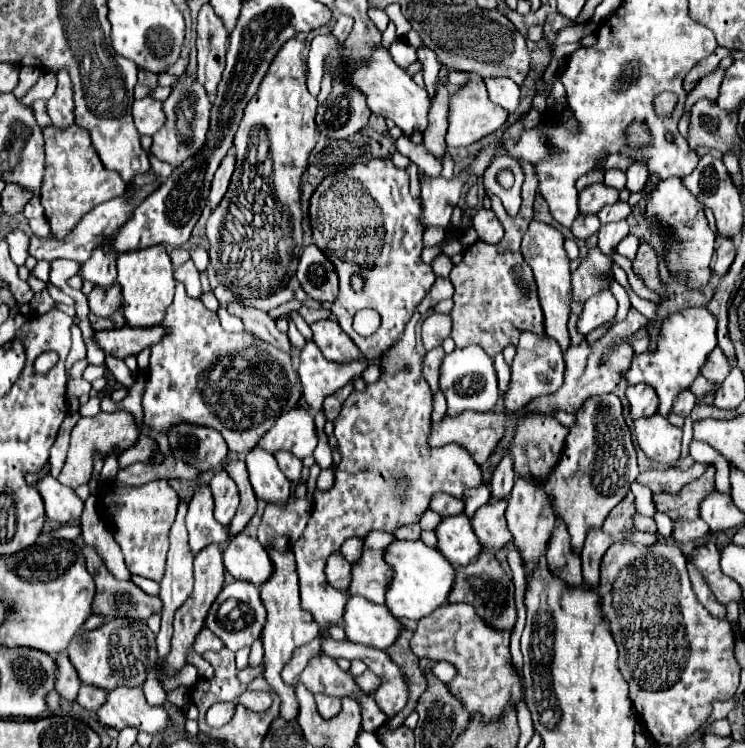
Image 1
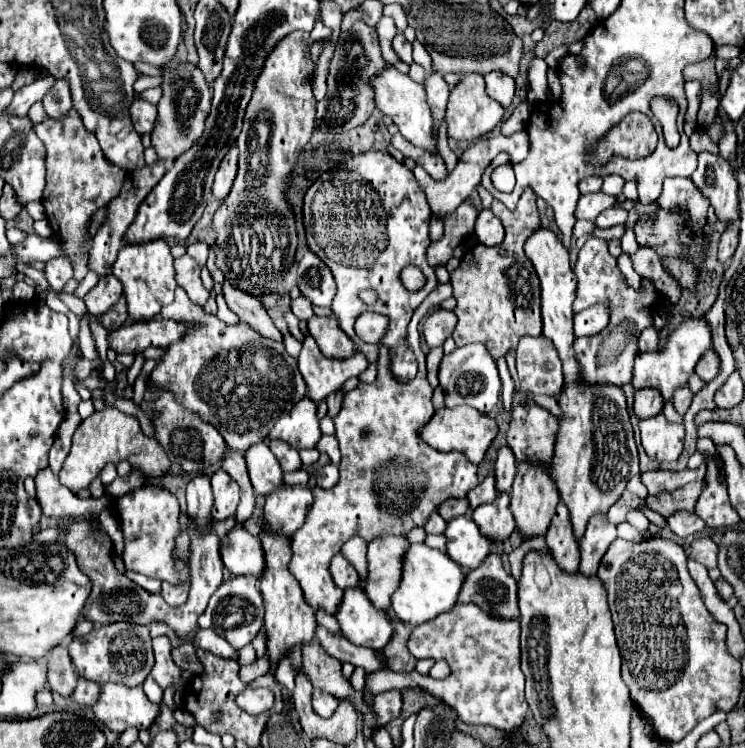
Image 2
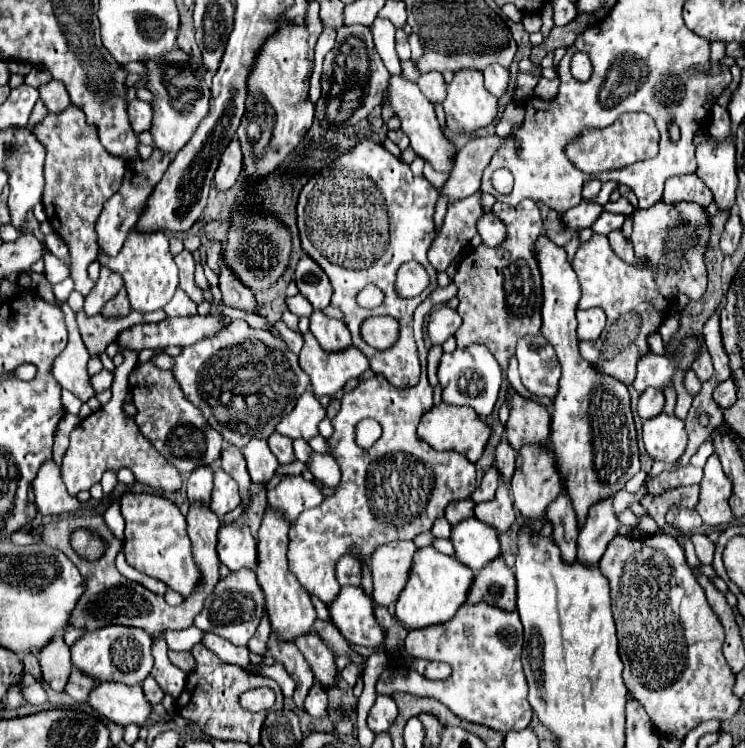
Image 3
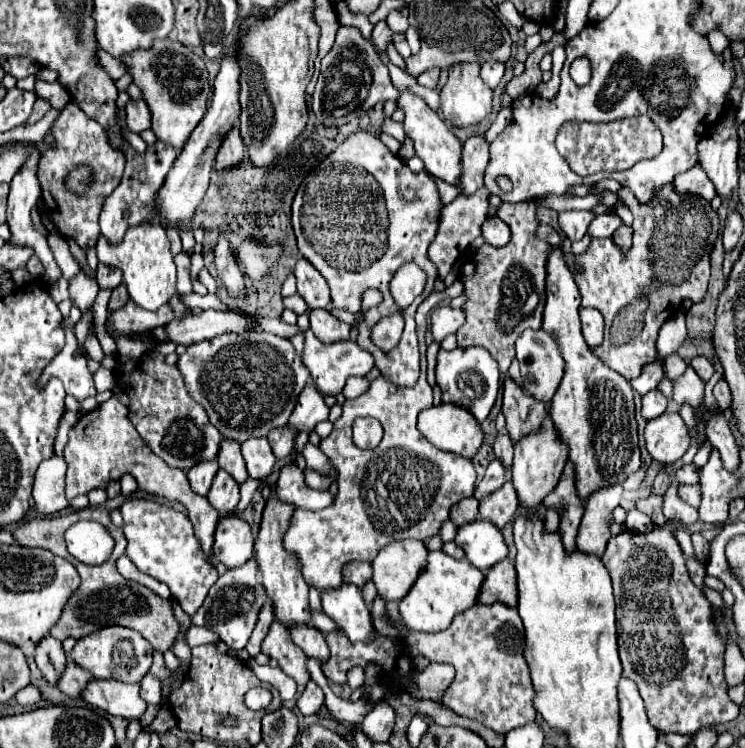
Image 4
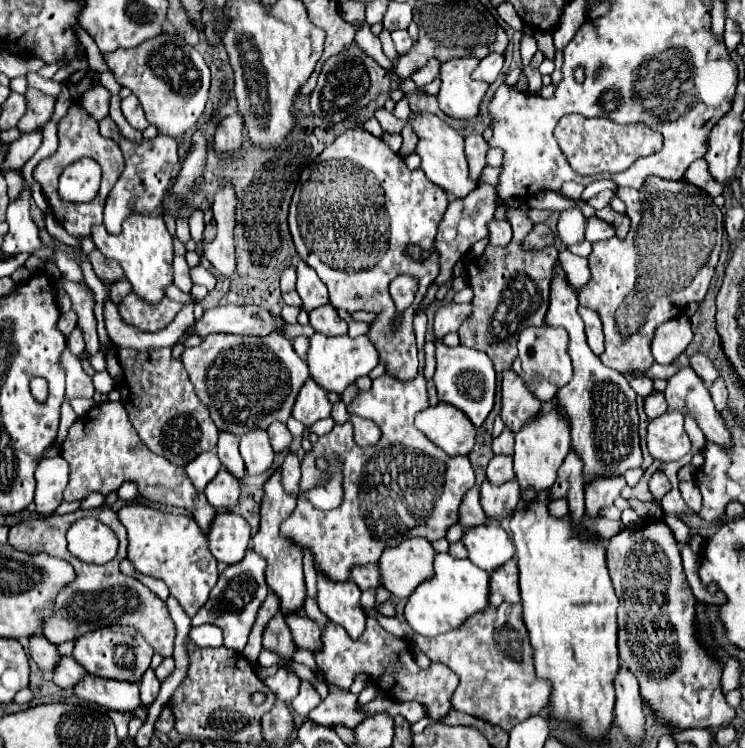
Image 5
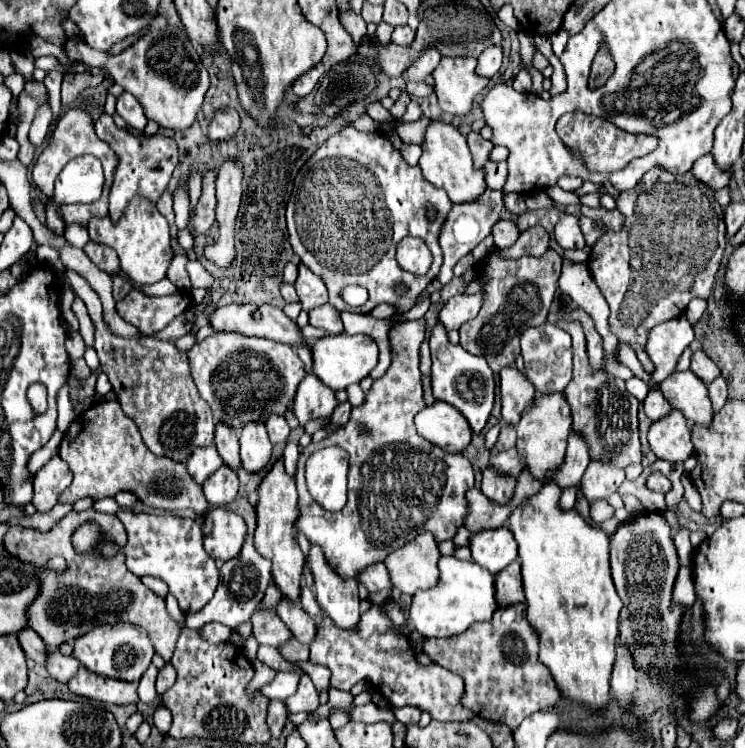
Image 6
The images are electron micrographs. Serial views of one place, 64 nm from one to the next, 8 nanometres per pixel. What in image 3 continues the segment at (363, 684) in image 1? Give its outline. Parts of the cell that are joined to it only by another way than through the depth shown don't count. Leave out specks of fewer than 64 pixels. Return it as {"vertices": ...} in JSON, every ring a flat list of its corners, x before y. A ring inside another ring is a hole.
{"vertices":[[464,604,460,610,444,622,444,626,428,626,428,630,410,630,406,636,406,650,412,658,438,660,452,666,452,676,444,682,432,682,413,669,385,670,376,682,376,694,394,694,394,692,410,692,416,696,432,696,446,704,458,718,494,728,498,732,524,730,530,724,532,708,526,700,528,686,520,664,522,654,522,624,518,612,504,612,488,604]]}

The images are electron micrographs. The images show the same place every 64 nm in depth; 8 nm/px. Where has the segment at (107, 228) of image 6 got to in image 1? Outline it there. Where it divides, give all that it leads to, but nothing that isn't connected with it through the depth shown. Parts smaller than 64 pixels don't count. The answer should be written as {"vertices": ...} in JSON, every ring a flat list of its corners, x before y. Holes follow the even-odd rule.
{"vertices":[[164,246,124,252,118,256,118,284,122,288,122,312,132,328,160,326,174,298,174,266]]}

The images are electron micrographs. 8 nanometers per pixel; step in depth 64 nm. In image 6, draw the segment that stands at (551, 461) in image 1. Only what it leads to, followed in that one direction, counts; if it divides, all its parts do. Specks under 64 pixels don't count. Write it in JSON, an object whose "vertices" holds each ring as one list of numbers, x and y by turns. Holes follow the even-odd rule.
{"vertices":[[506,366,504,370,500,370,500,396,502,396,502,422,516,426,520,414,528,410,528,406,532,406,536,390,522,372,518,372,514,366]]}

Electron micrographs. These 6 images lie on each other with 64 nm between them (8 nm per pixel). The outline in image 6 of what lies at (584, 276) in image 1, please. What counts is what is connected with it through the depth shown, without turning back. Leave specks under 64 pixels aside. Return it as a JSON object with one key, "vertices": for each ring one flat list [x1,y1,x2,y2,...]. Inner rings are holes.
{"vertices":[[654,168,644,174,642,182,636,188,620,192,616,202,618,210,626,216,626,224,622,232,612,232,606,228,606,234,592,246,588,268,610,306,610,330,620,342,626,342,636,352,642,368,646,372,652,372,652,360,644,352,644,342,648,340,650,330,656,324,678,318,692,298,706,300,710,296,712,282,726,246,726,226,722,220,722,208,714,200,714,190,704,186,690,172,674,176,670,172]]}

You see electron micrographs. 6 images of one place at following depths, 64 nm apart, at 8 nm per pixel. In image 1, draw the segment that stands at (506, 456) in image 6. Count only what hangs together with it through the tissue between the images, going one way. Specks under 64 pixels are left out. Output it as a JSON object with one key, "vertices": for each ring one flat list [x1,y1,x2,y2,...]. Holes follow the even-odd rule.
{"vertices":[[478,486,478,488,470,488,464,492,464,504,466,504,466,516,472,518,472,514,476,514,476,510,484,504,490,502,490,490,488,486]]}

